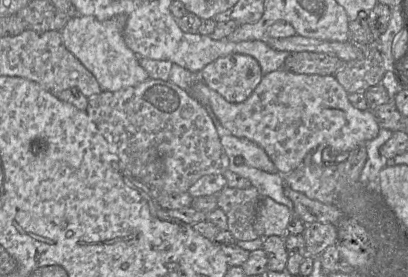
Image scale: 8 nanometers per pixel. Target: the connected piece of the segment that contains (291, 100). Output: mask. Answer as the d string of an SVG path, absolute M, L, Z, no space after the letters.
M279 69L263 75L252 94L241 103L228 102L201 79L191 86L188 93L203 106L210 107L220 124L232 135L246 138L263 148L274 163L276 171L282 175L297 169L308 153L320 145L339 152L350 152L360 144L374 139L381 129L372 110L359 110L351 104L349 94L335 75L297 74Z

